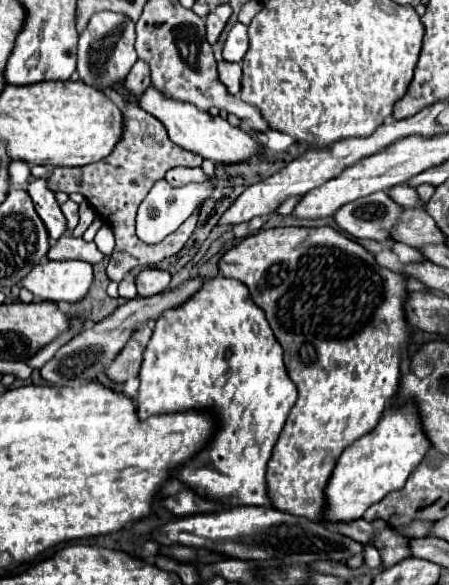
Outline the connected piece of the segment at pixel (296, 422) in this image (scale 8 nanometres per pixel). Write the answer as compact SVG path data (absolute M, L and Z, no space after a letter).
M328 226L260 230L232 246L220 258L218 270L224 278L246 284L254 304L264 310L284 350L286 372L298 388L298 400L268 462L266 484L272 508L318 520L324 510L324 486L332 476L336 460L354 440L374 430L396 394L400 346L410 338L402 308L406 302L406 280L398 272L380 268L368 250Z

